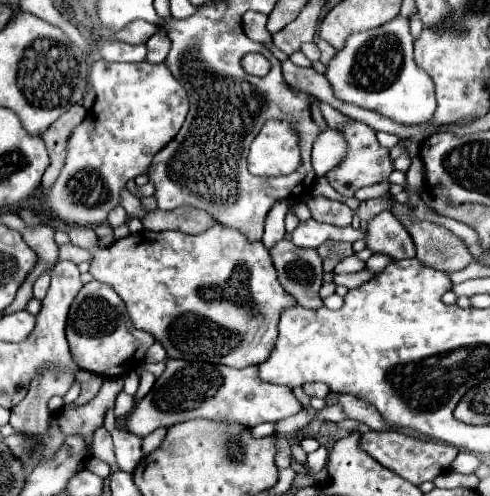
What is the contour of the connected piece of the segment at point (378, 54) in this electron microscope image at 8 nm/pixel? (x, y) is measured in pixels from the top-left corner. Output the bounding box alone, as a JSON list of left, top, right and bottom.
[324,16,436,124]

